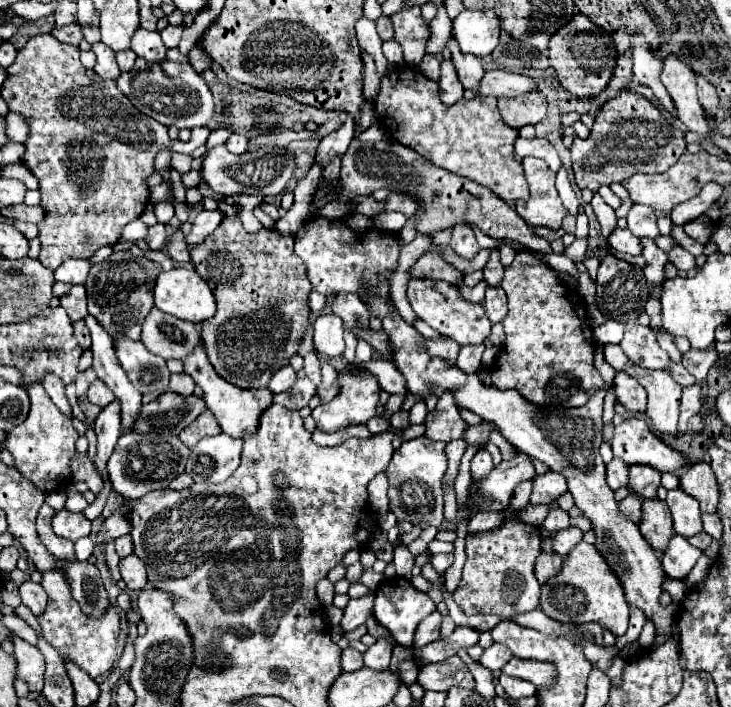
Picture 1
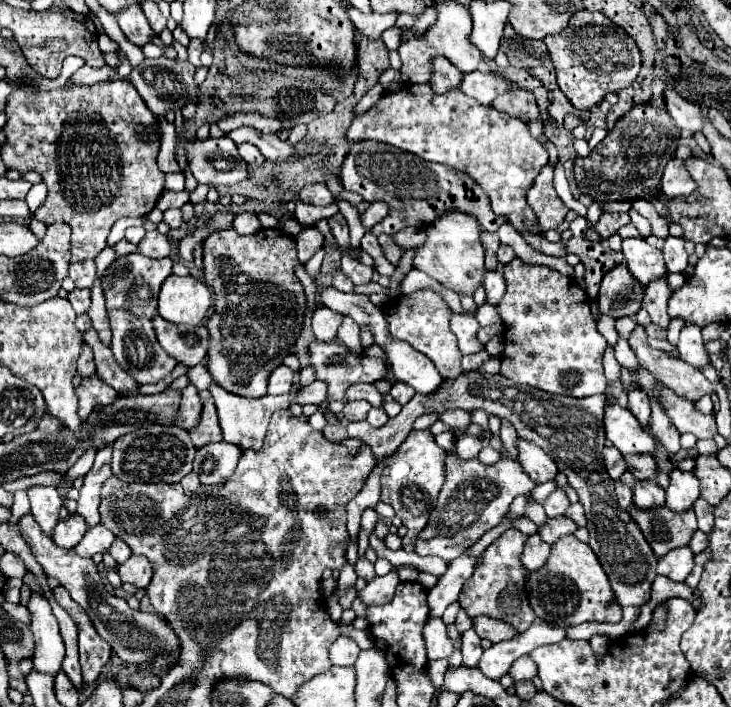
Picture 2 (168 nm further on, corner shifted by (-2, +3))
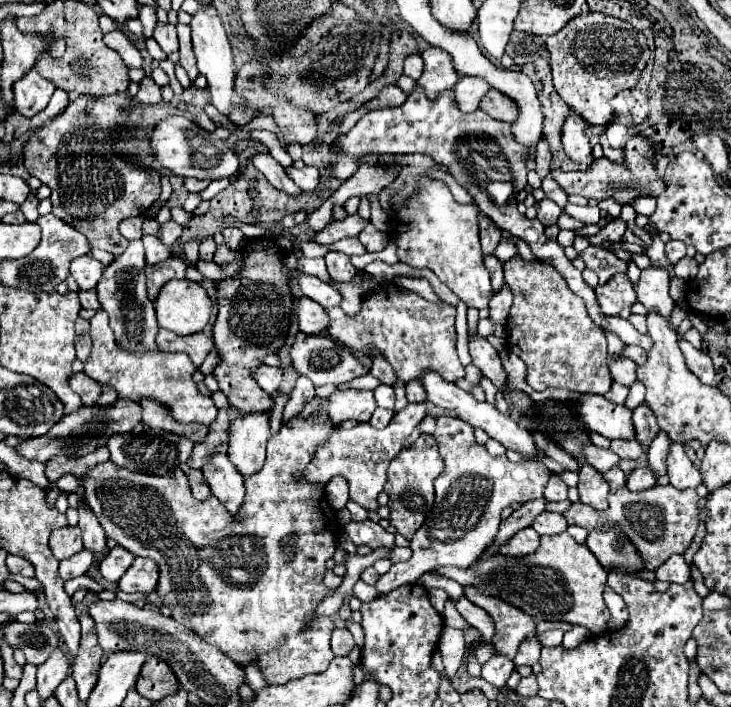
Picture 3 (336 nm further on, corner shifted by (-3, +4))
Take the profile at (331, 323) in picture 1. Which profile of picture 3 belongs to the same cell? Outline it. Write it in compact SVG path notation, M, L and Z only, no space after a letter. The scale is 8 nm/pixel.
M303 297L297 307L299 329L307 335L325 335L327 333L327 311L309 297Z

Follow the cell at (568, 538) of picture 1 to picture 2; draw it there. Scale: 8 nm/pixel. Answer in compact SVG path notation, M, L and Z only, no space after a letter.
M556 516L556 518L546 518L546 522L540 526L538 534L540 534L540 538L542 538L544 542L554 544L554 540L558 540L558 538L562 538L562 536L566 536L566 534L574 534L576 528L578 528L578 526L576 526L570 518L566 518L566 516Z

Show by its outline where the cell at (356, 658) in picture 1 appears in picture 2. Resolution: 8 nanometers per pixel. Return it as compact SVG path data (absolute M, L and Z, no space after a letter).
M338 636L330 646L330 662L334 666L352 666L358 654L360 654L360 648L348 636Z

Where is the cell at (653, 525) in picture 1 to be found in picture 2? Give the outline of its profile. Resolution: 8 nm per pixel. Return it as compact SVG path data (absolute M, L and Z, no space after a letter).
M652 480L636 482L636 486L632 488L632 494L634 494L634 504L640 506L640 508L652 508L652 506L658 506L658 504L666 502L664 488L660 488Z

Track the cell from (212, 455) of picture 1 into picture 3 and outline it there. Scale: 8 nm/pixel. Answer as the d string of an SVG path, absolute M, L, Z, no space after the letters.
M227 453L213 455L201 471L211 487L211 493L229 509L229 513L237 513L245 497L245 487L243 475L235 471L235 465L229 461Z

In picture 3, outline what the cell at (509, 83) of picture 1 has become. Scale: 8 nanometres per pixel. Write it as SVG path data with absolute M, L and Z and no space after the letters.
M461 77L457 81L457 85L453 87L455 91L455 97L457 97L457 105L463 113L471 113L479 107L481 99L483 99L483 93L487 93L491 87L485 79L479 79L479 77Z

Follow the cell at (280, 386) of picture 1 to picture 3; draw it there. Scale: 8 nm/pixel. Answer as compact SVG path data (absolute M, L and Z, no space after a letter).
M261 365L255 373L253 373L255 381L261 385L263 391L267 391L269 395L275 395L281 381L283 381L283 369L281 367L269 367L269 365Z

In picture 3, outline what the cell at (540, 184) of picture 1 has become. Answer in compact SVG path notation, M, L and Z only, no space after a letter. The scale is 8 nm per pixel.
M541 199L539 201L539 211L537 211L537 219L543 223L543 225L553 225L553 223L557 223L557 219L559 219L559 215L563 213L563 209L555 203L555 201L551 201L551 199Z

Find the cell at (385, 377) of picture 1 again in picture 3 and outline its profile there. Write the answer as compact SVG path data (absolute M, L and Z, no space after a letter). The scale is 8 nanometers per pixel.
M297 333L297 337L301 337L301 341L295 341L293 347L291 347L293 365L301 375L309 377L313 381L313 385L325 385L325 383L343 385L343 383L353 381L355 377L361 377L361 375L369 373L363 367L363 363L351 351L347 351L347 347L343 347L341 343L335 343L329 337L305 335L305 333Z

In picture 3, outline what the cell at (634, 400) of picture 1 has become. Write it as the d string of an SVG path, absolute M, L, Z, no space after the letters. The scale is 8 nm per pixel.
M643 401L639 407L635 407L633 411L633 425L635 425L635 433L637 433L637 441L643 447L649 447L649 443L653 441L653 437L659 431L659 425L655 423L655 417L651 415L647 403Z

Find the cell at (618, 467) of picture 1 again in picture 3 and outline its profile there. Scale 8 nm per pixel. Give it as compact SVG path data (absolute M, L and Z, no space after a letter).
M587 445L585 447L585 459L583 461L579 461L579 465L583 465L585 461L587 463L591 463L597 471L609 471L611 467L615 467L615 465L619 465L619 457L611 451L611 449L601 449L601 447L597 447L597 445Z

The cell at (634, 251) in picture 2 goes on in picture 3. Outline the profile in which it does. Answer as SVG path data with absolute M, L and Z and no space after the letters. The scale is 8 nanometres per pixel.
M651 263L647 269L641 271L641 277L633 287L639 303L643 303L649 311L653 309L669 319L675 303L669 297L669 271L665 267Z

